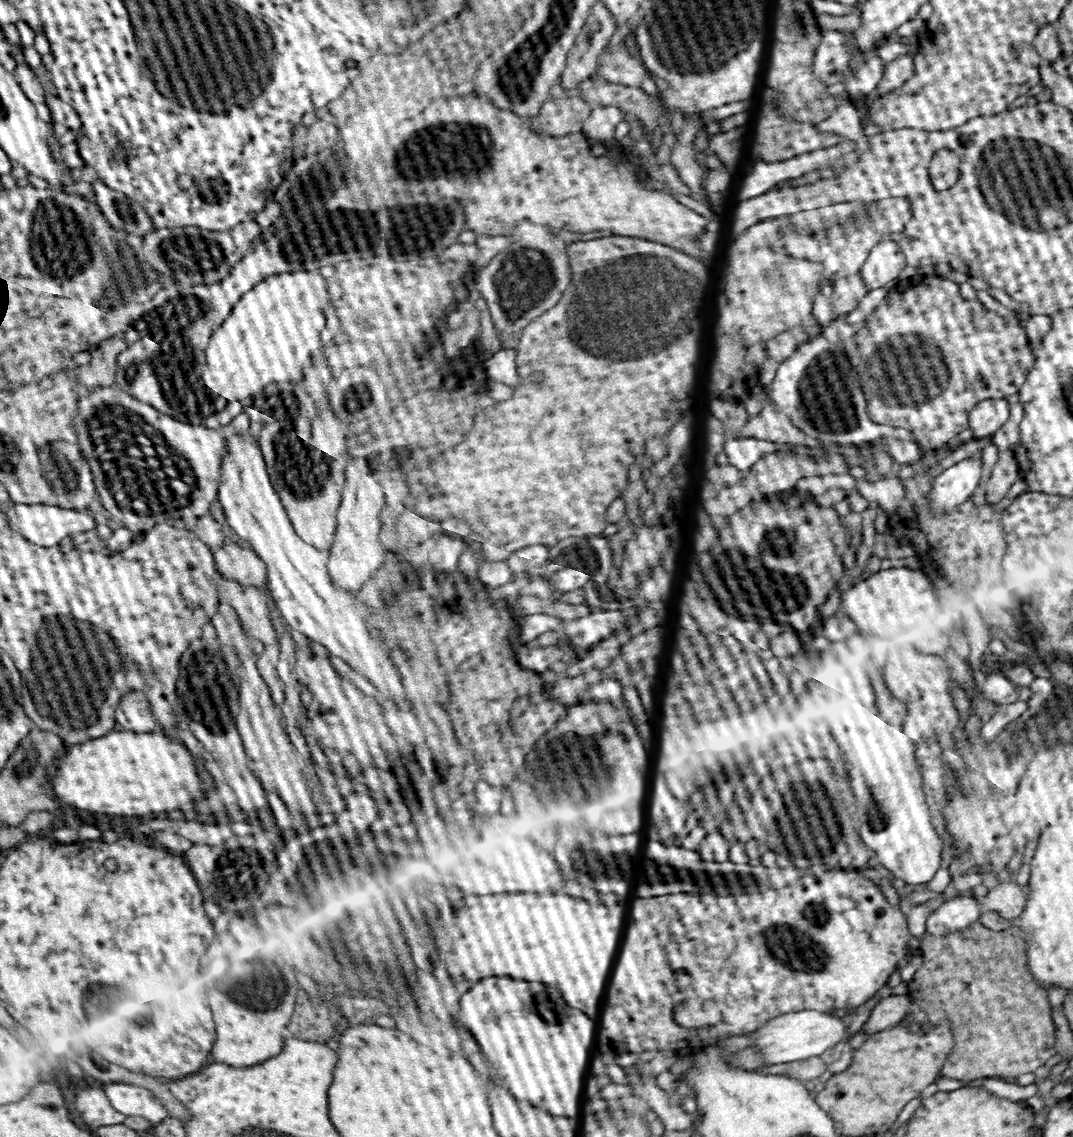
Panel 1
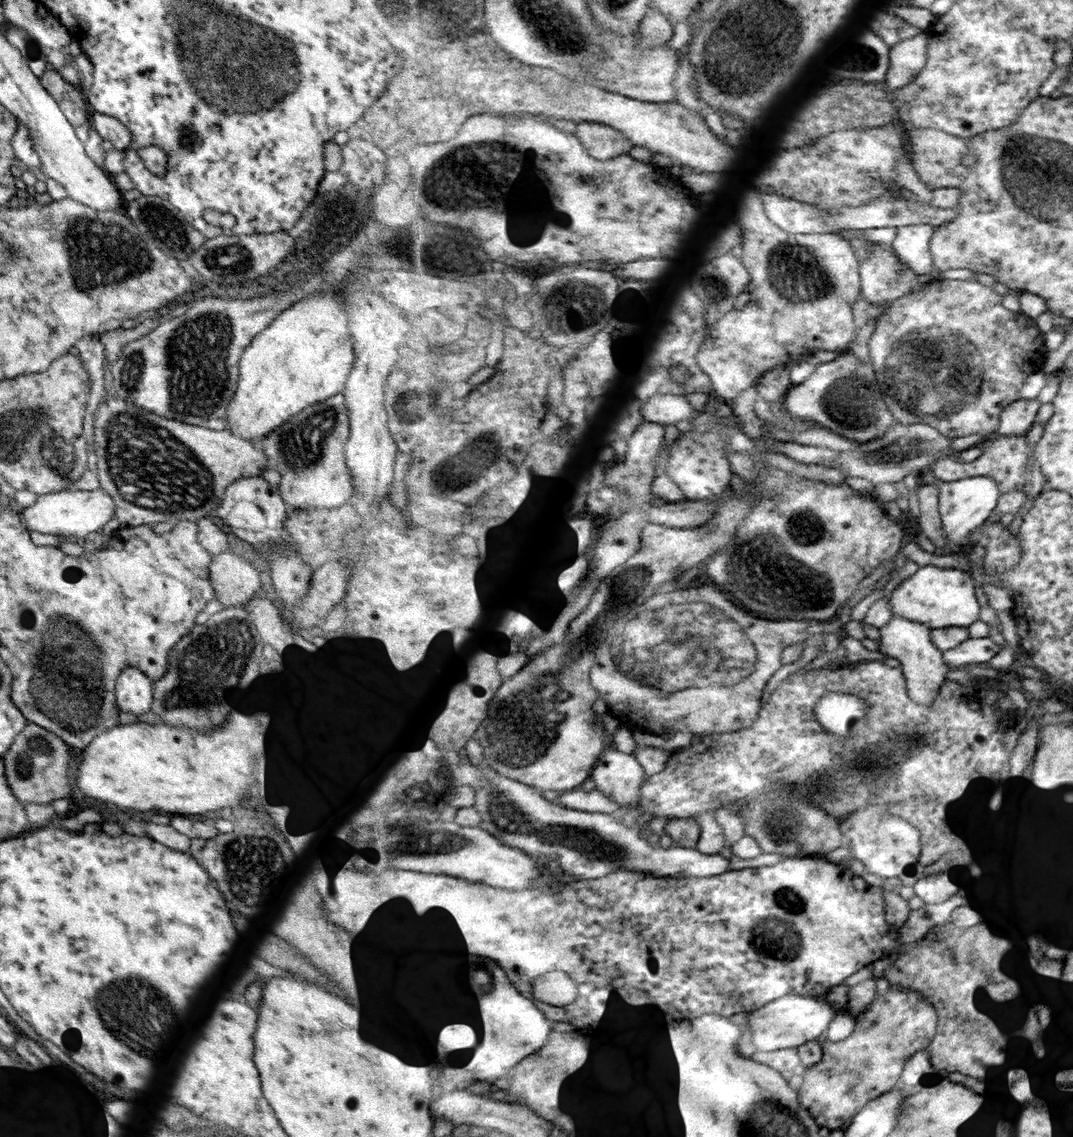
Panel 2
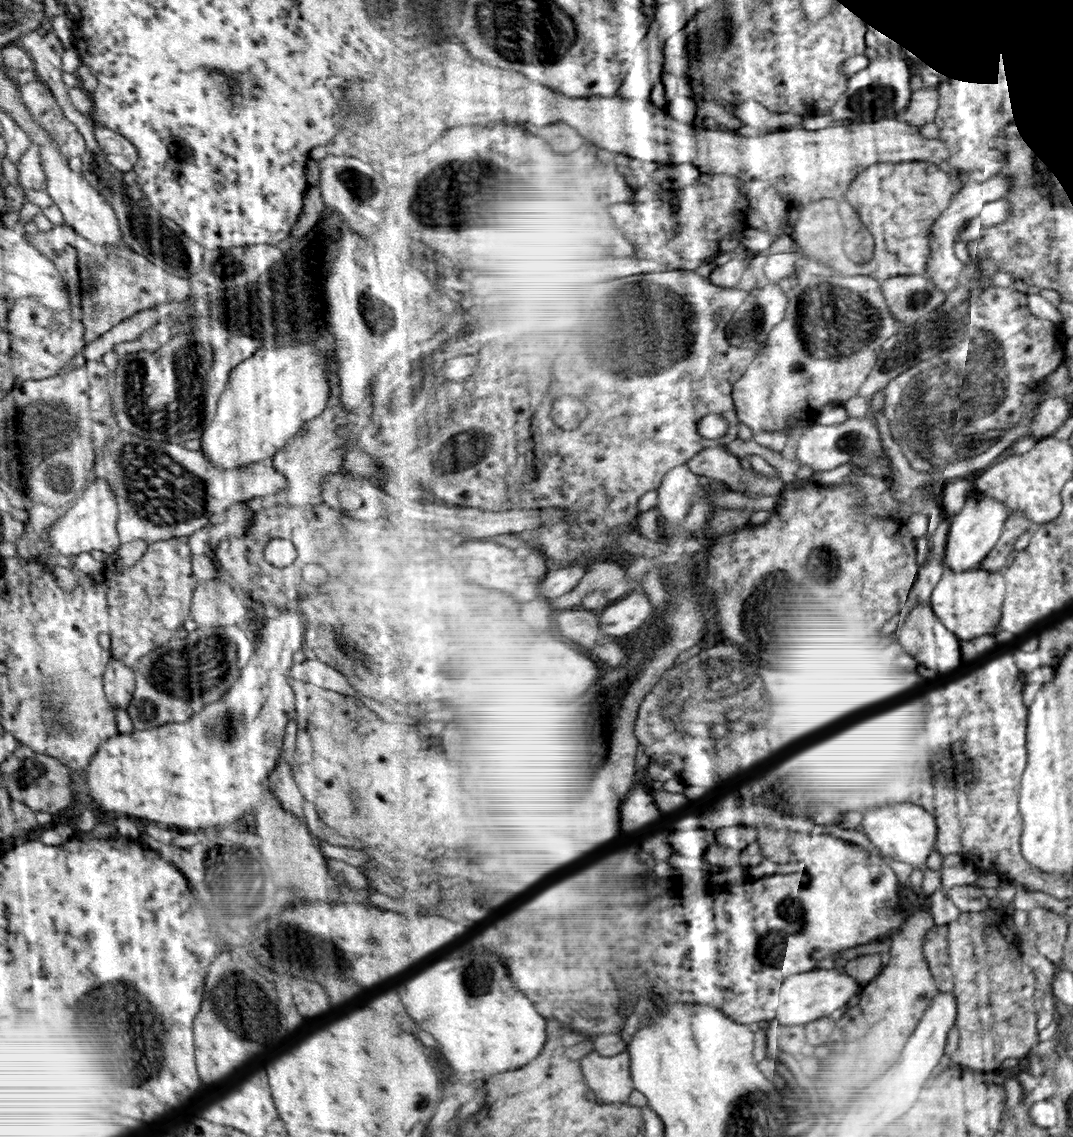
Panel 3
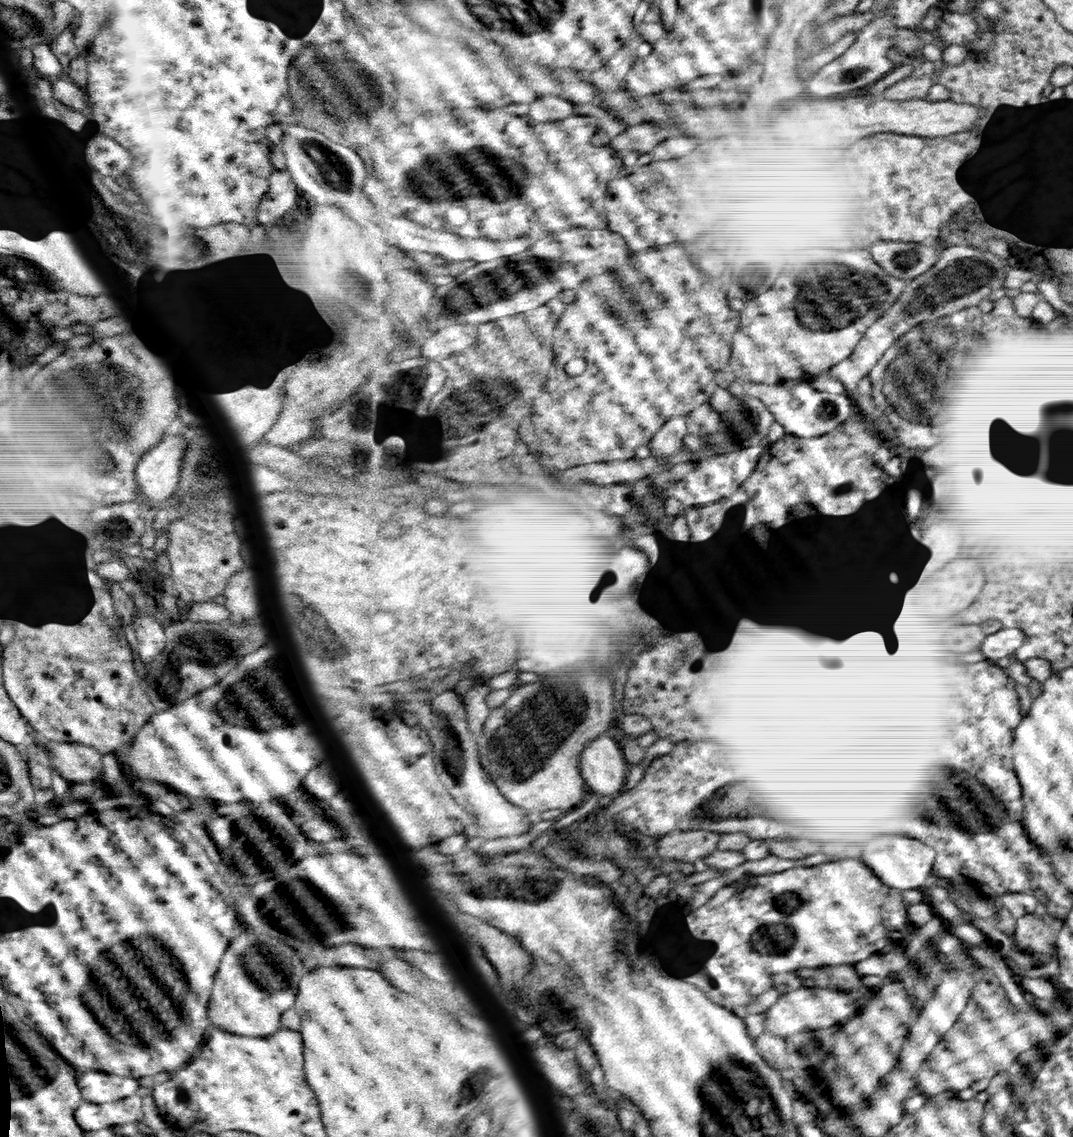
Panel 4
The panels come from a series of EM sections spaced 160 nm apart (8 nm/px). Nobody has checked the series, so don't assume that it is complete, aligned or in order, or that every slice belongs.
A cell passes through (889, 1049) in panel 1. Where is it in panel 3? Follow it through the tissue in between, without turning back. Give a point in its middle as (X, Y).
(872, 1039)

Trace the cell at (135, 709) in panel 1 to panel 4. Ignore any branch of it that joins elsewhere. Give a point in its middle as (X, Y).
(152, 637)

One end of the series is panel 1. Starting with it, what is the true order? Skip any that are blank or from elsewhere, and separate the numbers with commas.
1, 2, 3, 4

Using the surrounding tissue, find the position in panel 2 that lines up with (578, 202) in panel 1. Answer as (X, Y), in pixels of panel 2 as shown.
(627, 230)

